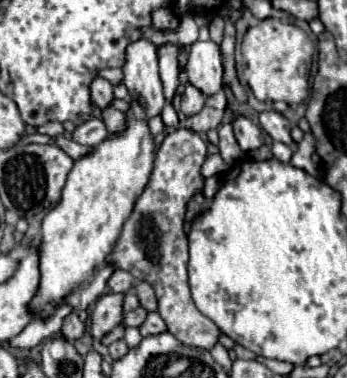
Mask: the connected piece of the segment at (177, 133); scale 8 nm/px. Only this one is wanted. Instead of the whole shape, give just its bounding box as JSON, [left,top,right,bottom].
[106,128,220,350]

